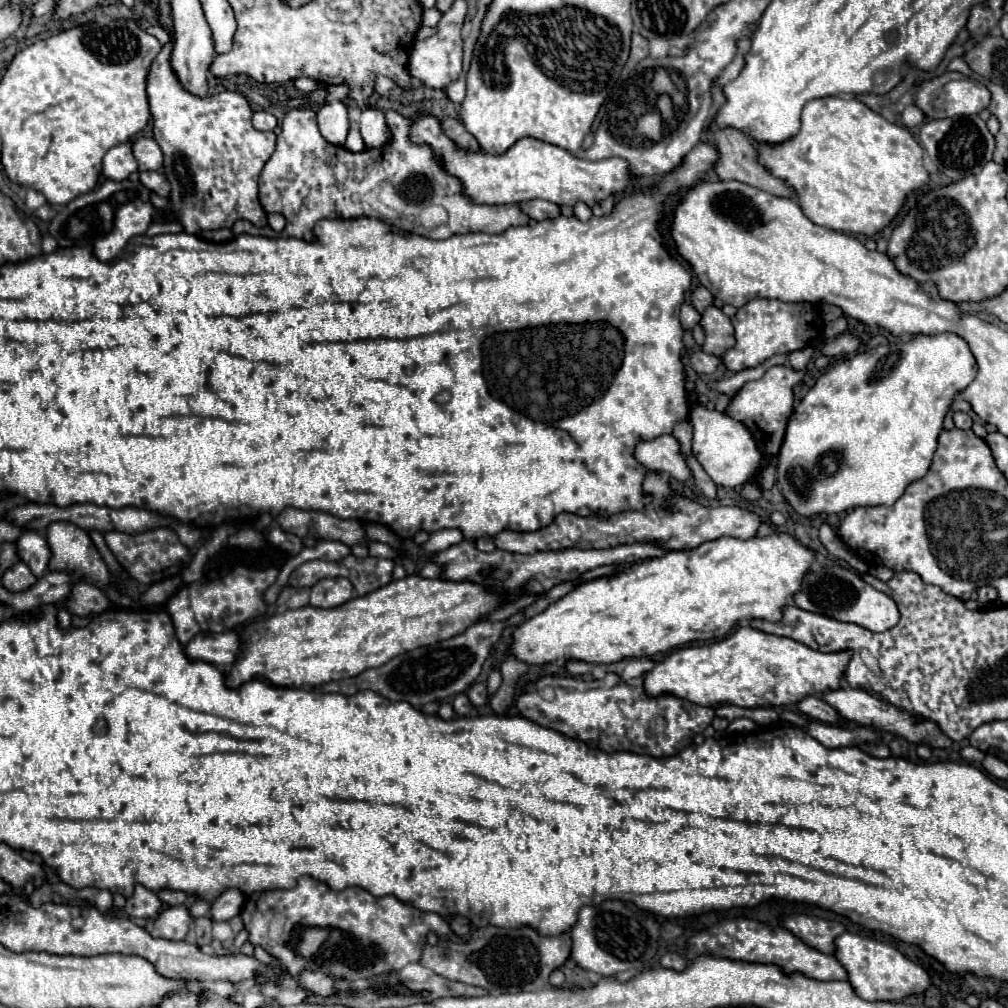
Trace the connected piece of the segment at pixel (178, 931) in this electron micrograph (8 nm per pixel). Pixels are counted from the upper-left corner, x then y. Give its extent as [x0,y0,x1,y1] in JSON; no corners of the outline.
[151,907,191,941]

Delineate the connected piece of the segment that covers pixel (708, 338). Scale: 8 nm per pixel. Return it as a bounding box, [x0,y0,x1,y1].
[701,305,735,357]

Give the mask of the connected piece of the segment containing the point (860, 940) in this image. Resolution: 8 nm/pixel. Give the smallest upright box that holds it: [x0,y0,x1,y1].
[835,933,931,1003]

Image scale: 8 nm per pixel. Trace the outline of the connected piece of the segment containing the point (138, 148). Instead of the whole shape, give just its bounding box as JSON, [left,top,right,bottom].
[133,139,163,171]

